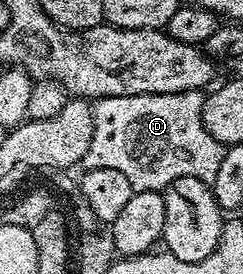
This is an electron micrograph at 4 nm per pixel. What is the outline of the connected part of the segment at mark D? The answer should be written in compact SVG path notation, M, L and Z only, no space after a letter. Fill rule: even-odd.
M191 90L95 99L94 136L86 148L84 169L118 168L130 180L133 191L163 191L178 176L194 176L211 184L218 176L226 147L206 132L202 120L205 97L204 90Z

